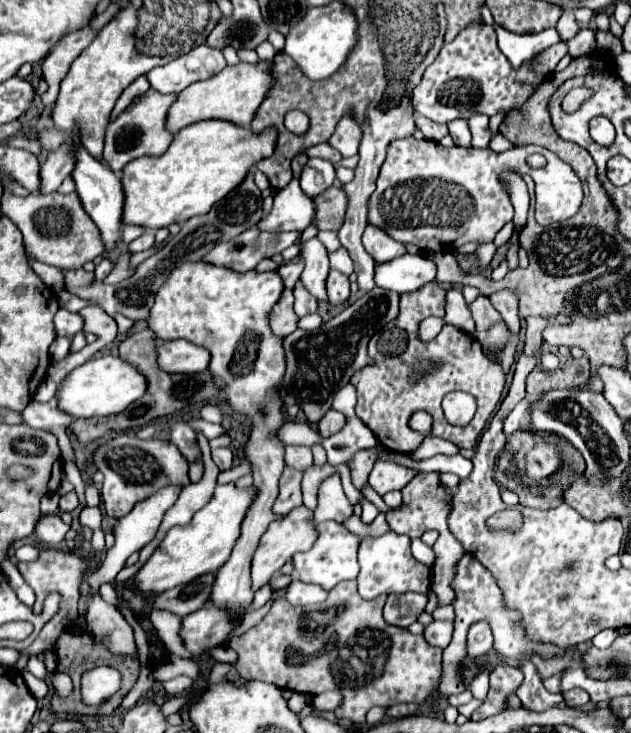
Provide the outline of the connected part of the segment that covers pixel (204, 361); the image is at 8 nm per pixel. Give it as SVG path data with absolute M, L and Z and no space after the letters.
M172 340L158 346L160 368L166 372L180 372L180 374L196 374L206 372L210 364L210 350L190 344L186 340Z

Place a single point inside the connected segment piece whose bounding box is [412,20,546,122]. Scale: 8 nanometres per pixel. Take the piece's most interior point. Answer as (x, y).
(470, 76)

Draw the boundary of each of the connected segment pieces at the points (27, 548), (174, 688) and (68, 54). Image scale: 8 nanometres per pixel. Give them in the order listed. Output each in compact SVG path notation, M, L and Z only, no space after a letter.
M26 544L16 550L15 556L20 562L34 562L38 559L39 553L40 550L37 547Z
M180 674L180 676L176 676L176 678L172 678L172 680L168 680L168 682L164 682L164 688L166 688L166 692L168 694L180 694L180 692L184 692L184 690L188 690L192 686L192 678L190 676L186 676L186 674Z
M88 26L82 28L82 32L72 32L68 36L64 36L60 40L60 44L56 44L56 48L52 48L48 58L44 58L42 72L44 72L44 80L48 84L48 90L42 94L44 106L56 104L62 78L68 74L70 64L80 56L80 52L84 48L88 48L88 44L94 40L94 36L96 36L96 32L90 30Z

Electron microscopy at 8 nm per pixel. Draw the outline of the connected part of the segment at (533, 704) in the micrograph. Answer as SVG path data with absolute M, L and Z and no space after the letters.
M520 658L518 668L524 674L522 688L518 688L518 698L524 708L530 708L534 712L544 712L544 710L550 710L552 706L558 706L562 702L560 694L550 694L544 688L534 664L528 658Z

